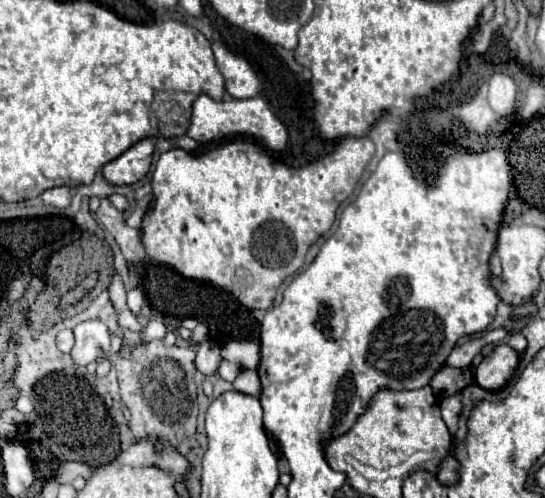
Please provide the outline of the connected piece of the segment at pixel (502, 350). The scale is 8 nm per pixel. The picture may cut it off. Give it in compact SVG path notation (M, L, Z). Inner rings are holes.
M498 344L494 350L476 366L474 382L490 392L502 390L512 378L518 366L518 354L508 344Z

